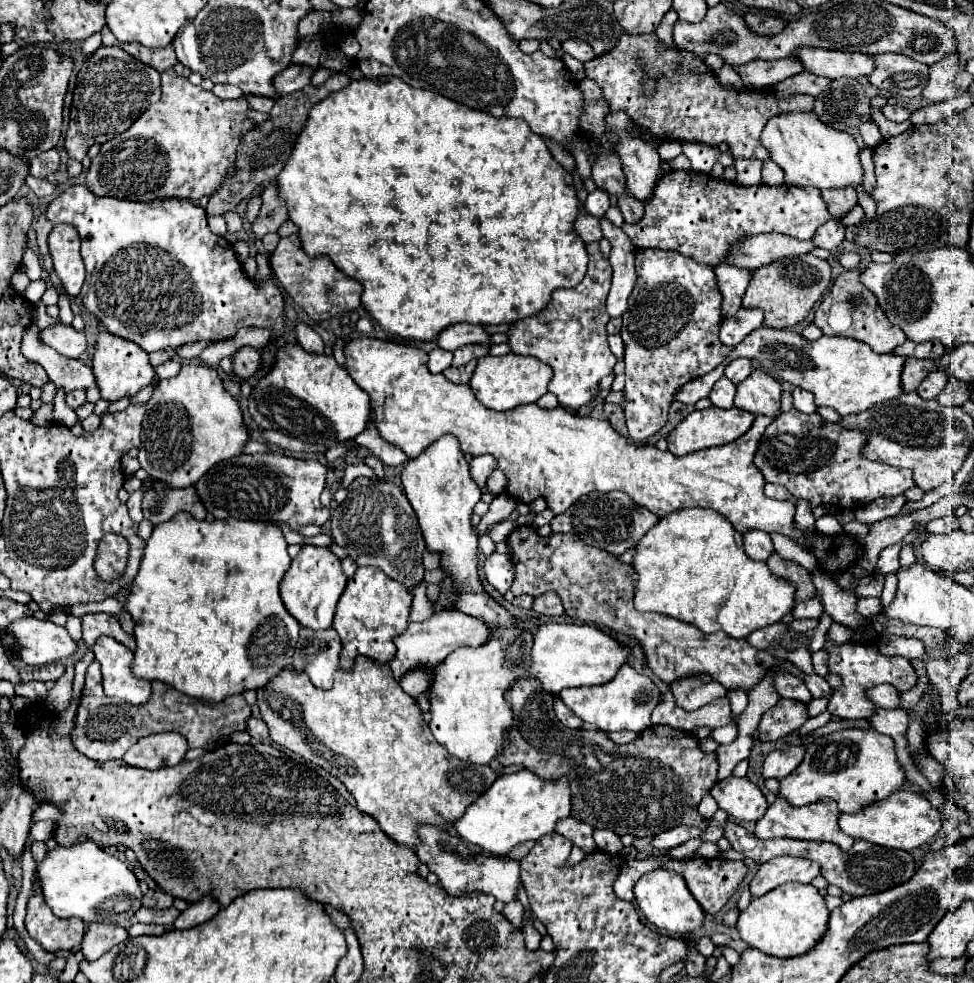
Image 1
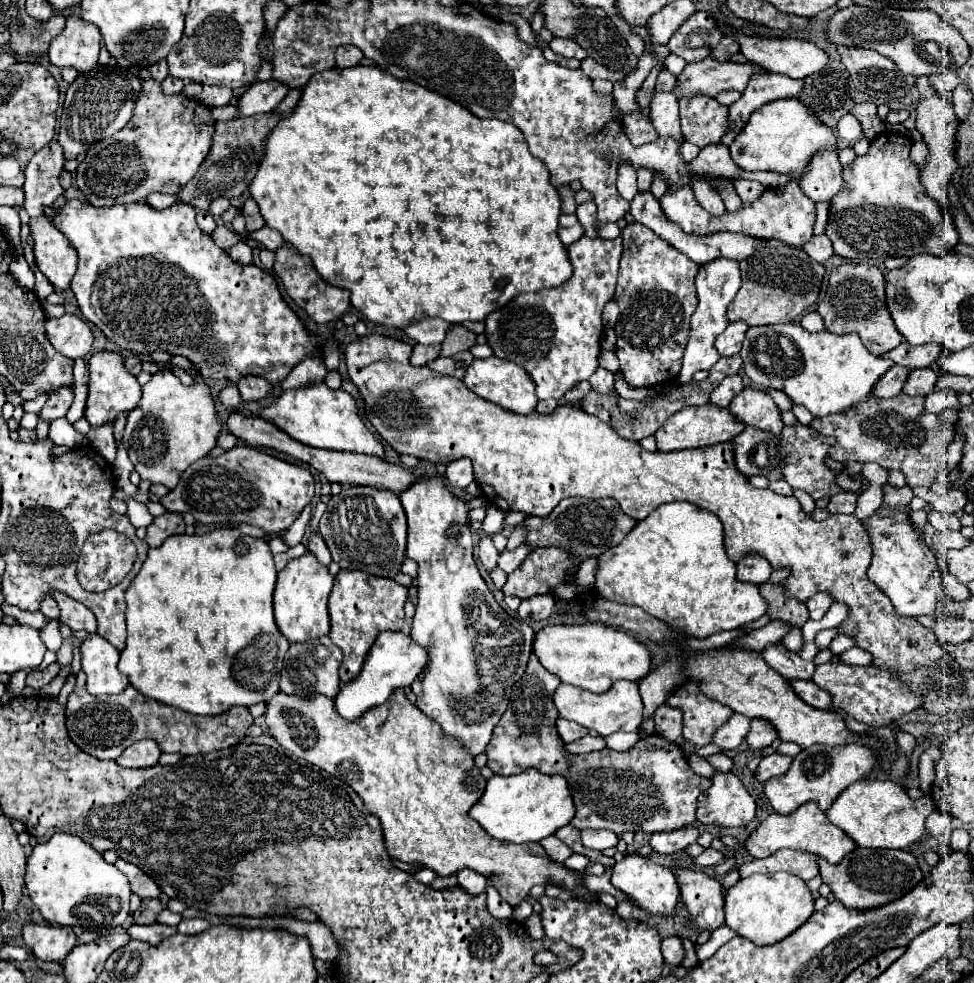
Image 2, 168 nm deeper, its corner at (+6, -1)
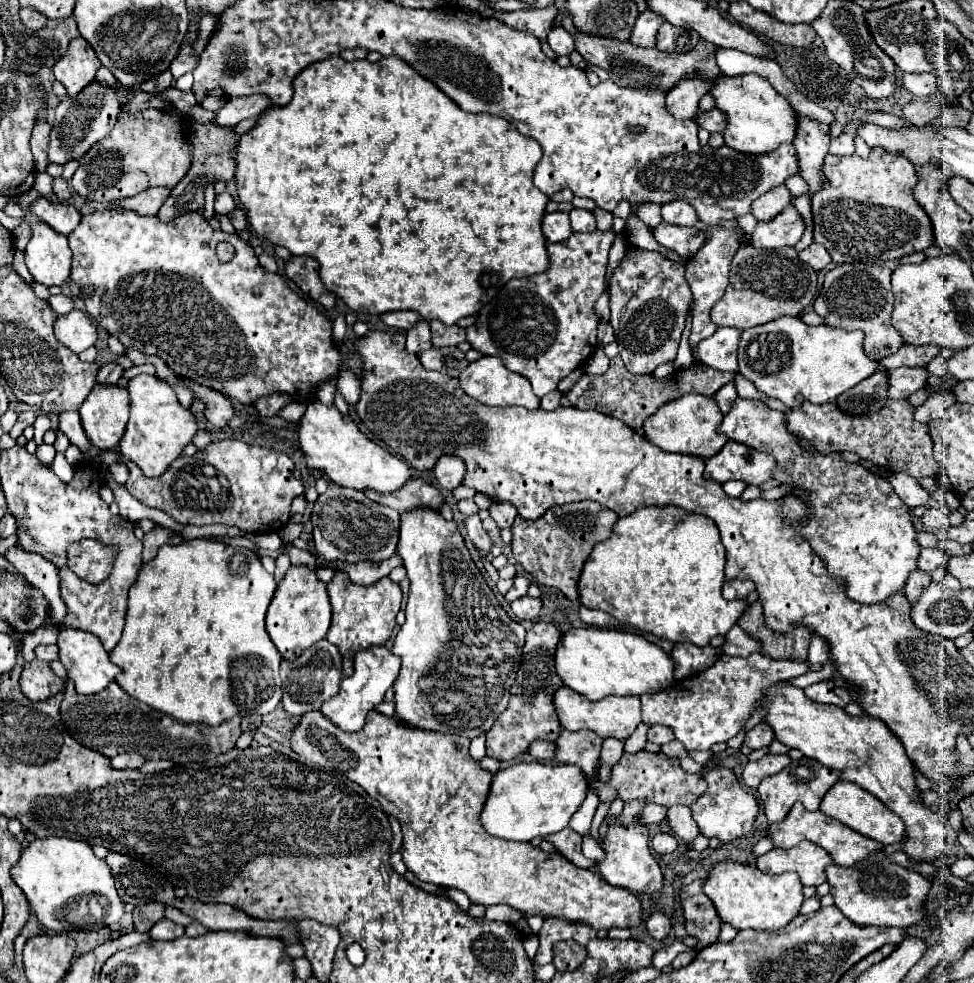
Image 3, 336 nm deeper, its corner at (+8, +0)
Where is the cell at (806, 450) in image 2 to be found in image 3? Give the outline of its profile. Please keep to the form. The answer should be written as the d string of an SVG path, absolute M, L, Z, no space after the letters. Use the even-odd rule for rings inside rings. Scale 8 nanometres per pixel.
M726 442L724 448L706 460L704 476L720 484L728 480L744 480L746 484L764 484L772 478L774 458L740 442Z

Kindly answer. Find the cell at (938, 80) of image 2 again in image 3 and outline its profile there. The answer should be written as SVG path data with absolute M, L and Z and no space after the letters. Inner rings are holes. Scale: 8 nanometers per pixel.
M904 74L902 84L914 96L934 96L938 92L938 78L932 74Z

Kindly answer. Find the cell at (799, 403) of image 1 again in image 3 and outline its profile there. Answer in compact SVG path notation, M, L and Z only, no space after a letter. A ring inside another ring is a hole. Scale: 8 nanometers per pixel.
M740 374L736 376L734 384L736 384L736 390L738 390L738 396L740 396L740 398L756 398L756 400L766 400L766 398L768 398L764 392L760 392L750 380L746 380L746 378L740 376Z

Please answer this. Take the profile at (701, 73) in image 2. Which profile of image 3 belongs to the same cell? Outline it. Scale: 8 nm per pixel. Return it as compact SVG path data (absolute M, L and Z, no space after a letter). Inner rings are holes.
M686 78L686 82L678 82L678 86L674 86L674 90L670 90L666 96L670 114L676 118L694 118L696 104L710 92L710 86L714 86L714 80L706 78Z

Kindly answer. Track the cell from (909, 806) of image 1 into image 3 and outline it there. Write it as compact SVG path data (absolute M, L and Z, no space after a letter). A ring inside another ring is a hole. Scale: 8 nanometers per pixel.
M838 780L838 782L826 792L826 798L822 800L820 810L822 810L826 816L836 818L836 820L840 820L844 826L856 830L858 834L864 834L866 838L872 838L872 840L880 842L882 846L896 844L896 842L900 842L900 840L906 836L906 826L904 826L904 822L902 822L886 804L882 804L876 796L872 796L870 792L862 790L858 784L852 784L852 782Z

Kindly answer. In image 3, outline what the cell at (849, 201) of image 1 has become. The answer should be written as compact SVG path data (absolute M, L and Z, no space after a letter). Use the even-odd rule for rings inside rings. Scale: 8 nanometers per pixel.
M798 116L798 132L794 138L794 148L800 164L800 176L808 184L808 194L814 190L822 190L826 186L826 178L822 174L822 160L830 148L830 128L826 124L808 122Z

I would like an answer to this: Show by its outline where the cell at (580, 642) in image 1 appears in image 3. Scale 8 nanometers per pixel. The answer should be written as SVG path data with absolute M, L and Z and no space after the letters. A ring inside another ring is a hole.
M592 626L562 632L556 650L556 672L564 686L594 702L610 694L640 696L646 692L660 692L674 682L674 662L662 652L662 648L640 634Z

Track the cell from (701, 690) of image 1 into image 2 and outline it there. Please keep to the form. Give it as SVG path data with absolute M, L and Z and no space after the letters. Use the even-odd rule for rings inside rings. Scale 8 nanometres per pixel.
M660 705L654 713L654 725L656 725L656 735L662 735L664 739L668 739L674 745L684 743L680 711L676 711L668 705Z

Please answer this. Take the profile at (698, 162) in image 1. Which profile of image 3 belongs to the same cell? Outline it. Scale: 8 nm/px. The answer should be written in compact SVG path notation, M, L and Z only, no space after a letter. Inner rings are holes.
M758 74L744 76L722 76L716 80L712 88L712 96L716 98L716 108L728 114L726 128L726 146L744 152L744 154L770 154L778 150L780 144L794 142L798 130L798 116L790 108L788 100L782 98L768 80Z

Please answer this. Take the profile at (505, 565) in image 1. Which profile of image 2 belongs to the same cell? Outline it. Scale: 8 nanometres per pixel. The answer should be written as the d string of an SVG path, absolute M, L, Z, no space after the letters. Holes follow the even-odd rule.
M480 537L480 543L478 543L478 557L482 561L482 565L492 571L496 565L498 565L498 551L492 543L492 537Z

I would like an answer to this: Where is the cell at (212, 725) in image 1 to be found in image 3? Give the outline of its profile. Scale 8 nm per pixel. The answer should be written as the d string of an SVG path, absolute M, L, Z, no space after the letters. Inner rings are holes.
M66 680L66 696L60 706L60 716L68 734L76 742L108 758L136 750L146 760L172 760L178 764L204 762L216 758L222 752L232 750L236 746L238 736L242 734L240 714L214 728L206 724L184 724L174 716L158 712L148 704L142 704L136 698L128 696L116 682L112 682L106 690L98 694L82 696L74 690L74 682Z

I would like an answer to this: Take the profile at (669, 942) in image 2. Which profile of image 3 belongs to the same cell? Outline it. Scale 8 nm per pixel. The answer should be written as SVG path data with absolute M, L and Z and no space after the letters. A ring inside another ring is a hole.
M654 912L654 914L648 918L646 926L648 926L650 936L652 936L652 938L656 938L656 940L666 940L666 938L668 938L668 934L670 934L670 928L672 928L670 918L668 918L668 916L664 916L662 912Z

